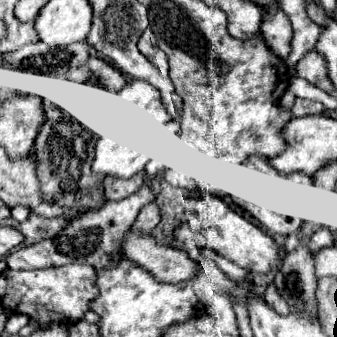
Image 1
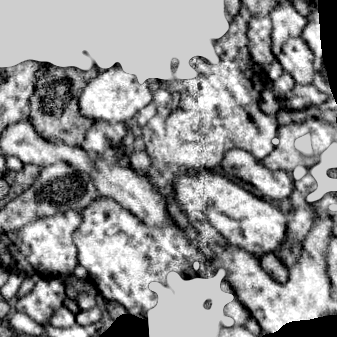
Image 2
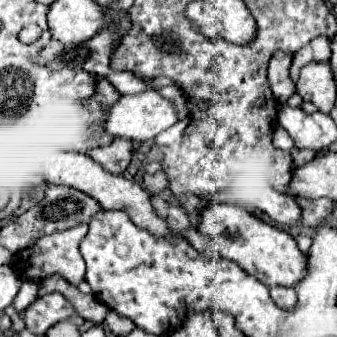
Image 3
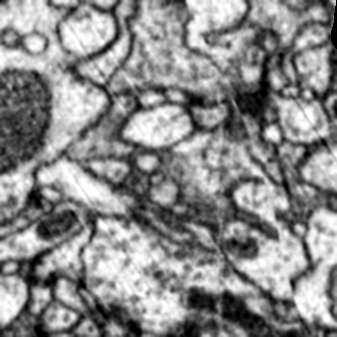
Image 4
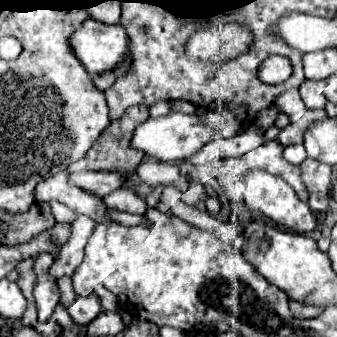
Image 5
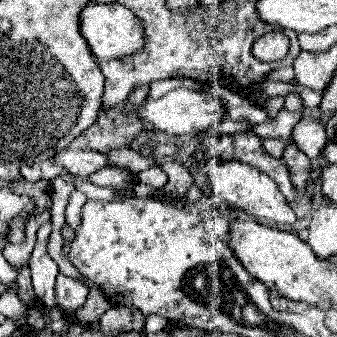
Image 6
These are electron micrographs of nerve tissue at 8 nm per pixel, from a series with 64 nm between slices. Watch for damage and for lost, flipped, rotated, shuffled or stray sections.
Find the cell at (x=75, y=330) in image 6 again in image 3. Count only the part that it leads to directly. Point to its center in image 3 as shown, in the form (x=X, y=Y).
(x=95, y=336)

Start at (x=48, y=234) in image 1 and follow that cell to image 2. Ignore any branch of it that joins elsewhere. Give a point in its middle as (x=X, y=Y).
(x=19, y=181)

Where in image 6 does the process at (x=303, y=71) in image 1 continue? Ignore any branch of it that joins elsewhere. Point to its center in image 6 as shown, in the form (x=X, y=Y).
(x=313, y=69)

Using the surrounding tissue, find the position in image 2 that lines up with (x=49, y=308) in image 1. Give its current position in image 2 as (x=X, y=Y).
(x=42, y=270)

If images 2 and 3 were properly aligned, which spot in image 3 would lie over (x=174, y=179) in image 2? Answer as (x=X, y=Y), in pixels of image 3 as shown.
(x=186, y=203)

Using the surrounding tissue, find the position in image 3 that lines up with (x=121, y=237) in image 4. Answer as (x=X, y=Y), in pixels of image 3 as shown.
(x=116, y=226)

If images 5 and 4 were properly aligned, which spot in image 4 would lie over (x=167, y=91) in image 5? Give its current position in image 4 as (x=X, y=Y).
(x=168, y=80)

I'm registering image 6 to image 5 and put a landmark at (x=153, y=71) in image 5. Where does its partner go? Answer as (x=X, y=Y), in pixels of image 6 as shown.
(x=149, y=49)

